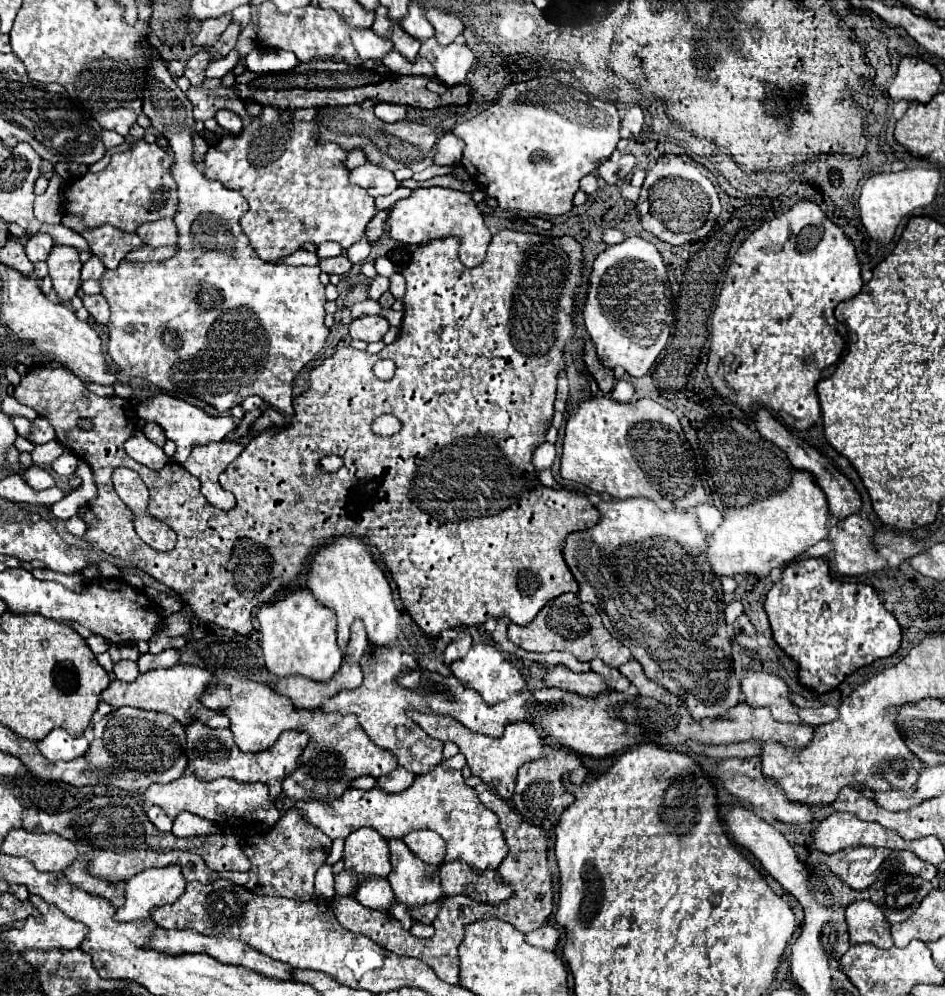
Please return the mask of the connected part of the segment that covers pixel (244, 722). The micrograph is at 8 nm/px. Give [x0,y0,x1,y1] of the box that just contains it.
[202,674,398,802]

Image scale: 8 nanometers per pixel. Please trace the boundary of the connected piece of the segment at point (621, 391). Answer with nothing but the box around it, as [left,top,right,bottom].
[608,380,634,402]

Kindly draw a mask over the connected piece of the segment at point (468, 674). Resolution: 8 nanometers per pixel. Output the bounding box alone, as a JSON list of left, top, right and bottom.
[450,644,526,706]

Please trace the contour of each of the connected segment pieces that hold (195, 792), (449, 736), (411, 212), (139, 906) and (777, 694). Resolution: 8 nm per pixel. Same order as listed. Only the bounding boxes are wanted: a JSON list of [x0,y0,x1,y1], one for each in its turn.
[[144,774,284,828],[408,712,544,798],[390,188,490,268],[116,866,186,922],[740,670,800,722]]

